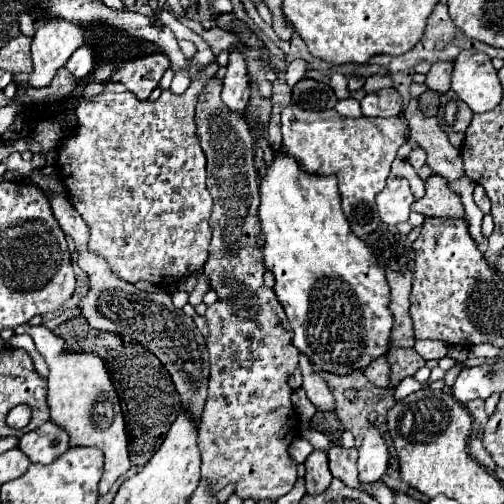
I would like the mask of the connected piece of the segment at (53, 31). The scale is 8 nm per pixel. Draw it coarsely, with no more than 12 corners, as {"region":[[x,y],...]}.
{"region":[[50,20],[32,38],[32,88],[46,88],[84,44],[84,30]]}

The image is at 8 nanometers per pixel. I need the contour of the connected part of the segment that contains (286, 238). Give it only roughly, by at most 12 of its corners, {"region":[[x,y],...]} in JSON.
{"region":[[260,174],[264,264],[324,372],[390,348],[384,268],[336,176]]}

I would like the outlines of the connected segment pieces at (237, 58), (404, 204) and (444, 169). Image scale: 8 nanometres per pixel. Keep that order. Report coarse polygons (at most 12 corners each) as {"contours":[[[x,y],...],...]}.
{"contours":[[[230,52],[222,100],[244,112],[250,100],[246,60]],[[390,174],[376,196],[384,224],[404,222],[414,196],[408,180]],[[406,108],[410,138],[428,154],[434,174],[464,176],[460,148],[448,142],[436,118]]]}

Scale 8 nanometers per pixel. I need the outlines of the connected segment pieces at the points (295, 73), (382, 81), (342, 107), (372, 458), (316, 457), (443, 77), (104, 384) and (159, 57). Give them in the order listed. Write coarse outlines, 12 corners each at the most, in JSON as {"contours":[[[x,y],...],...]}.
{"contours":[[[294,60],[284,72],[288,85],[293,88],[306,72],[304,60]],[[370,76],[366,78],[364,90],[394,86],[390,76]],[[354,98],[340,100],[336,112],[340,116],[360,118],[360,102]],[[376,424],[360,446],[360,482],[376,482],[388,468],[388,446]],[[314,450],[306,464],[306,492],[320,494],[332,482],[326,452]],[[452,62],[432,64],[426,86],[438,94],[450,90]],[[24,324],[50,366],[50,420],[104,452],[104,496],[130,470],[118,394],[94,354]],[[160,52],[118,64],[110,80],[148,100],[170,68]]]}

